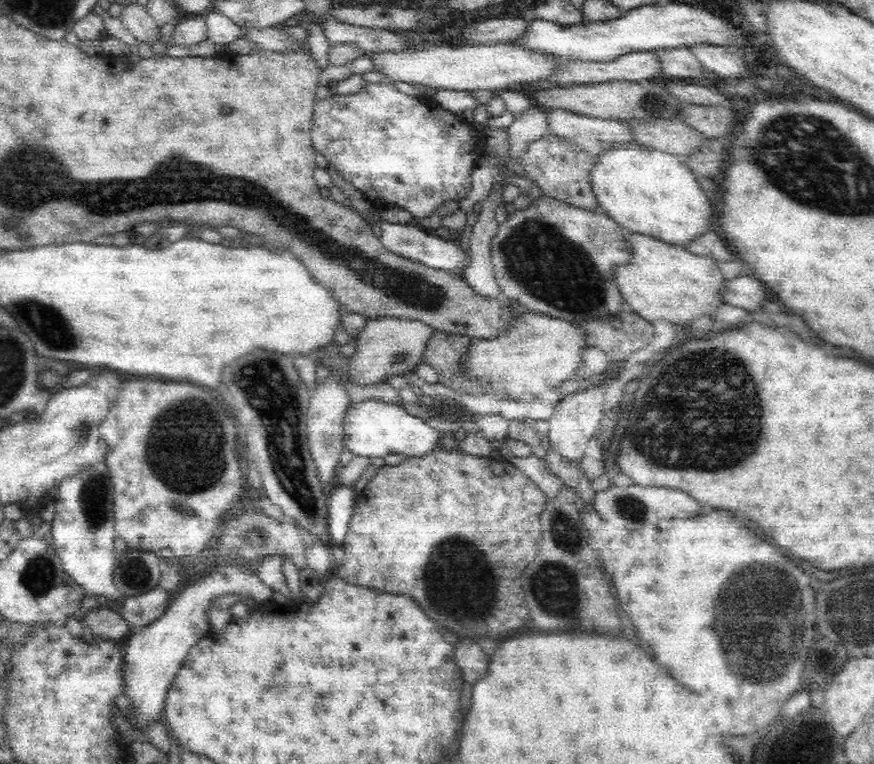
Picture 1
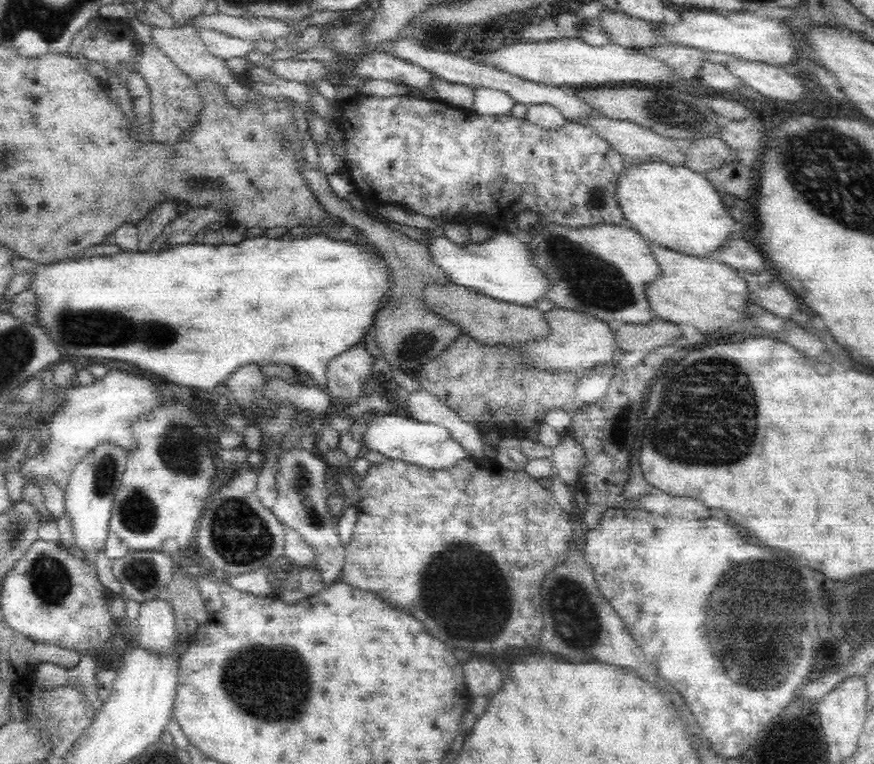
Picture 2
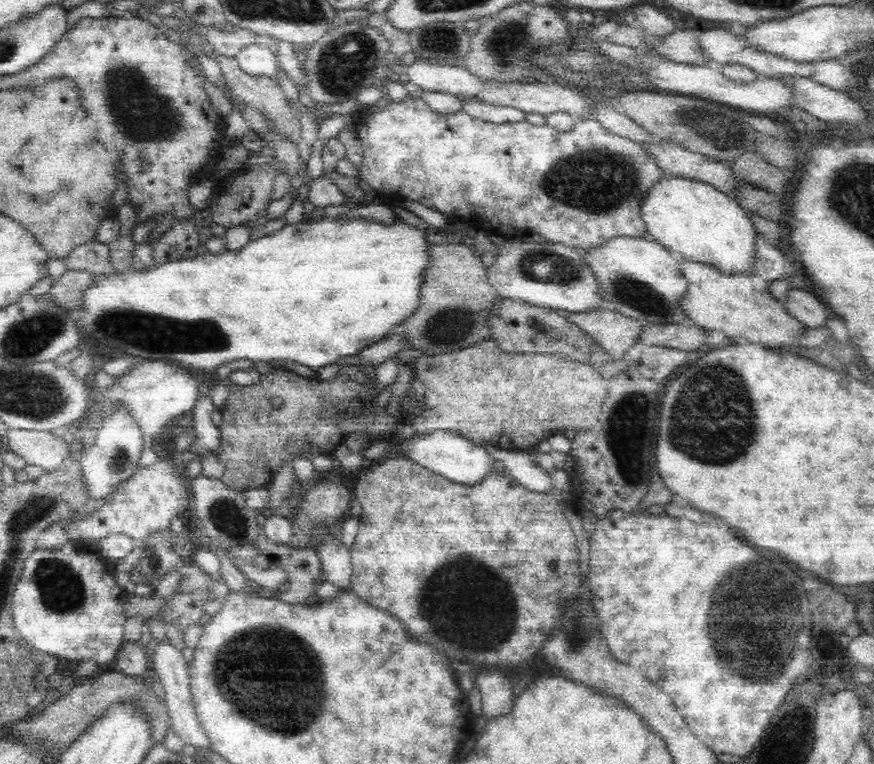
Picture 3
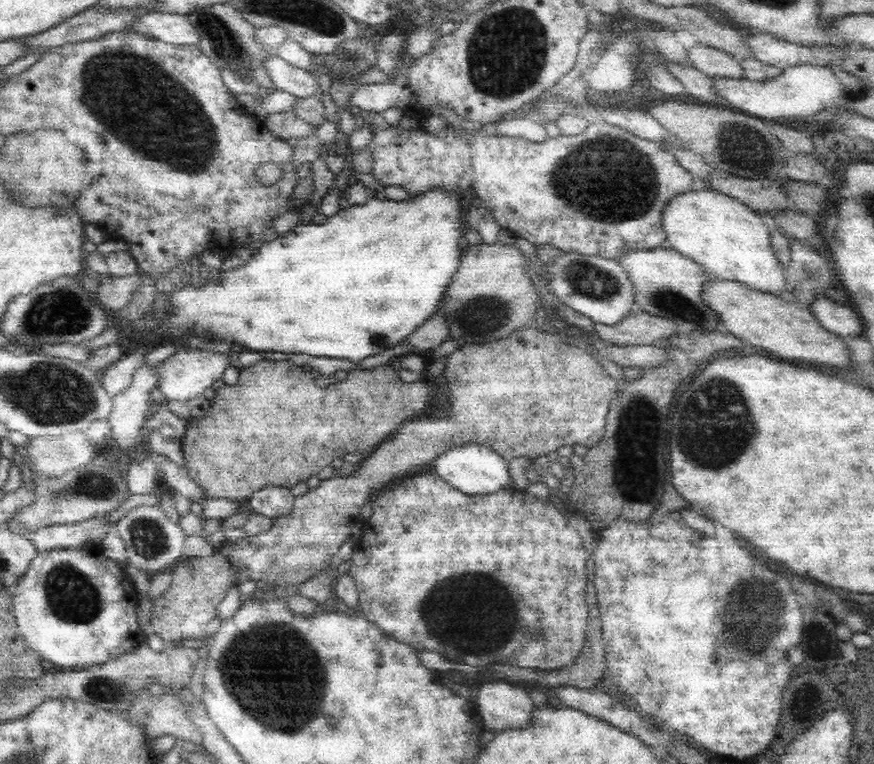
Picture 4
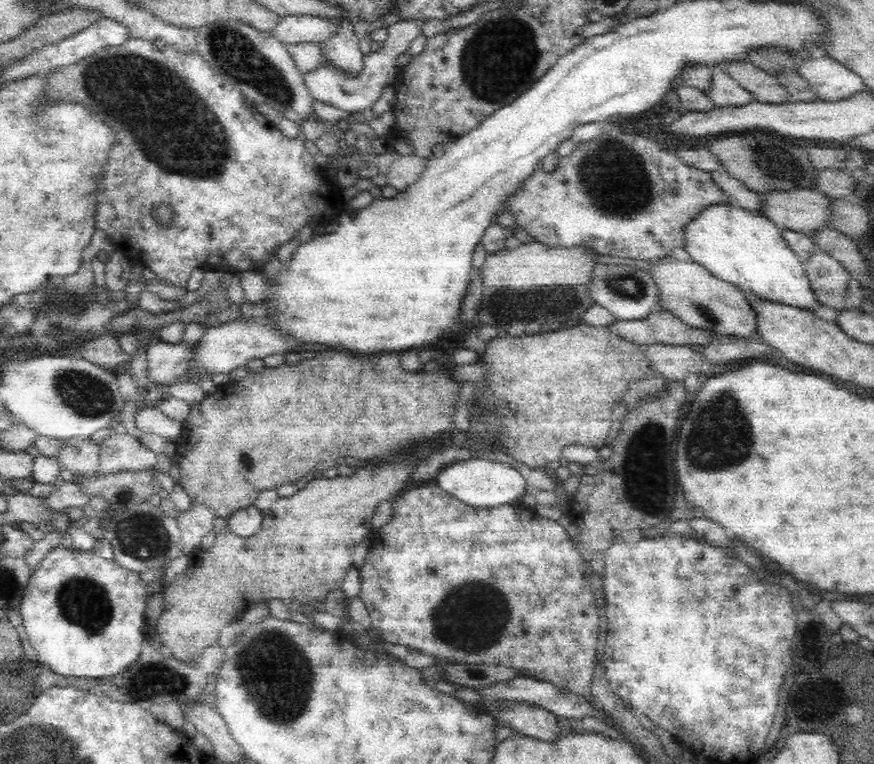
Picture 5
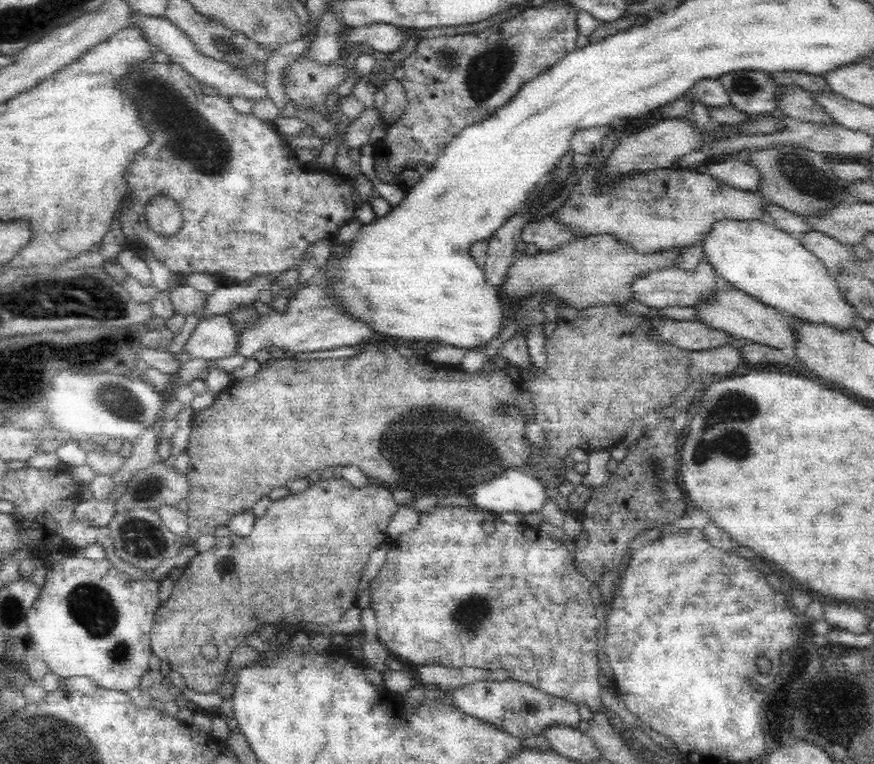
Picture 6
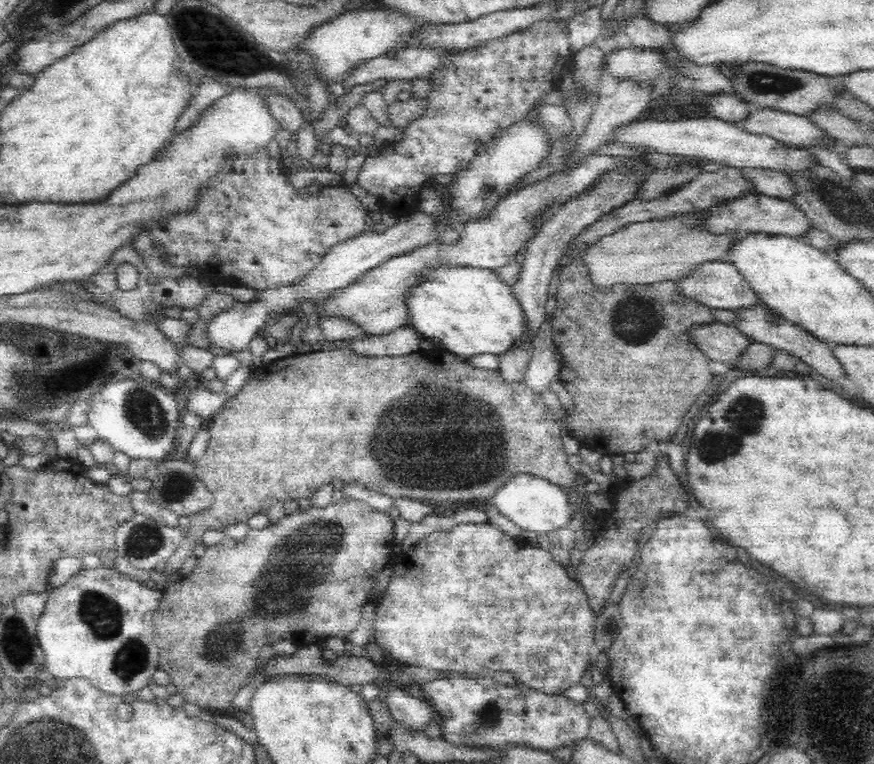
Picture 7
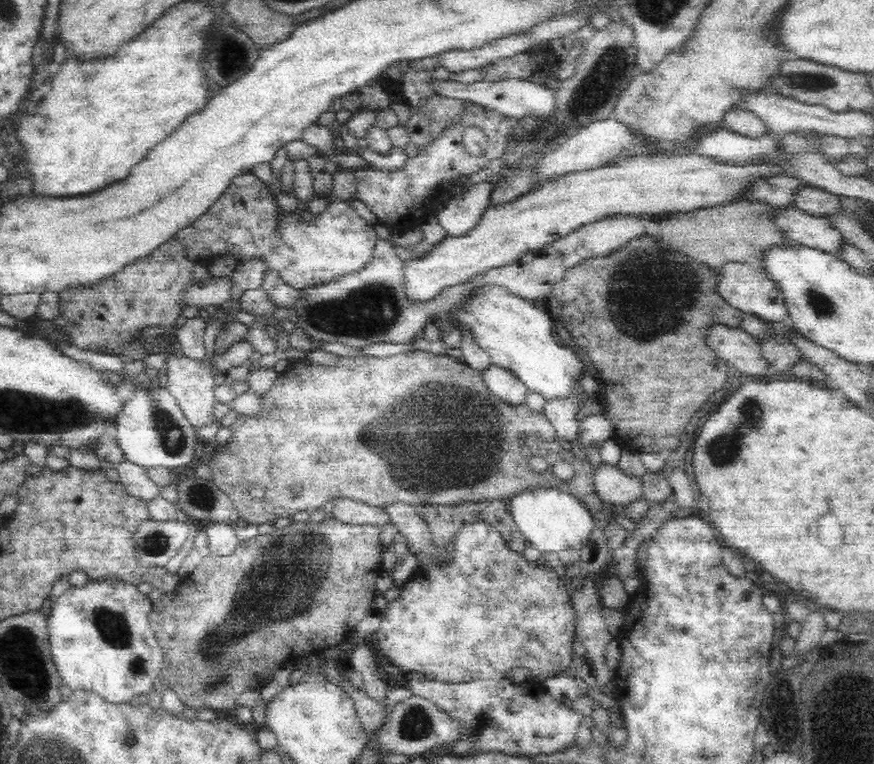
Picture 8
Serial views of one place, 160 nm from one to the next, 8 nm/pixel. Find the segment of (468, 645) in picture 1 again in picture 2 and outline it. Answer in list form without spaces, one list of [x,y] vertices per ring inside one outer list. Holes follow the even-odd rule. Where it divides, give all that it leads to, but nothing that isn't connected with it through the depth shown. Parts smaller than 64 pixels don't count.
[[[473,658],[464,664],[463,679],[473,696],[495,695],[502,690],[504,684],[500,668],[486,659]]]

